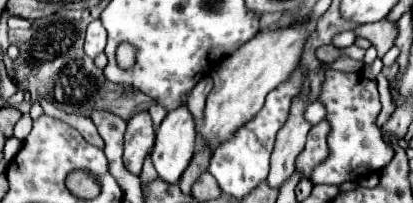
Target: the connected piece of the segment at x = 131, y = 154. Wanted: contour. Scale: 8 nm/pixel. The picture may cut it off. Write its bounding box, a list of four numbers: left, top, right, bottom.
[123,111,155,175]

